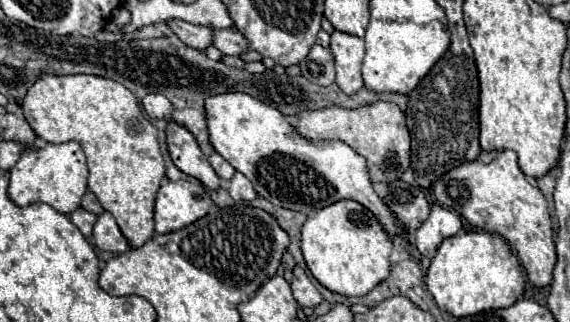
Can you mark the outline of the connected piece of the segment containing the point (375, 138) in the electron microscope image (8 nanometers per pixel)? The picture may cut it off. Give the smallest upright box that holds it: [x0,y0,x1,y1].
[294,101,410,183]

